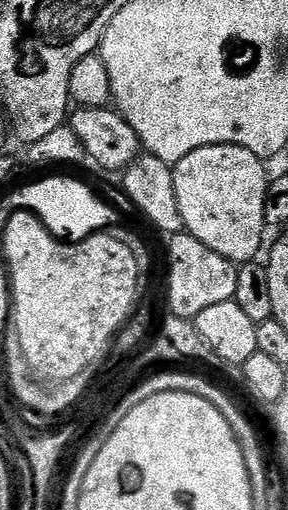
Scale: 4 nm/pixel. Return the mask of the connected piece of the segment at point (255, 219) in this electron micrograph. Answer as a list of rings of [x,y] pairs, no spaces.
[[[214,144],[185,154],[173,166],[177,210],[181,210],[183,227],[197,242],[205,242],[209,250],[217,250],[221,258],[229,258],[240,266],[254,261],[263,244],[265,233],[265,194],[269,175],[263,169],[264,161],[249,150],[232,144]]]

